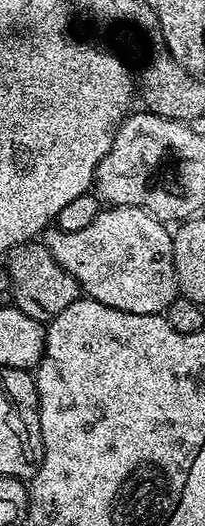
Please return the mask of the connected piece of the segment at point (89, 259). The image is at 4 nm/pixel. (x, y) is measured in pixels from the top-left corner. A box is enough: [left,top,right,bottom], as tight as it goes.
[42,205,178,315]

